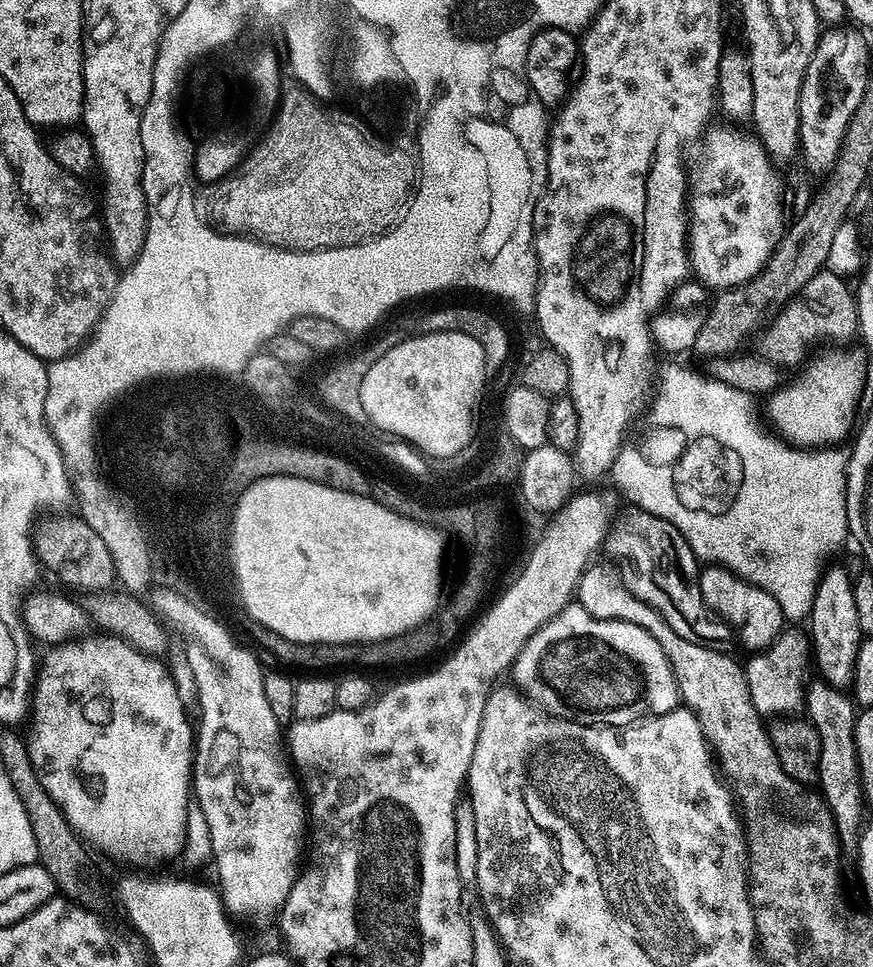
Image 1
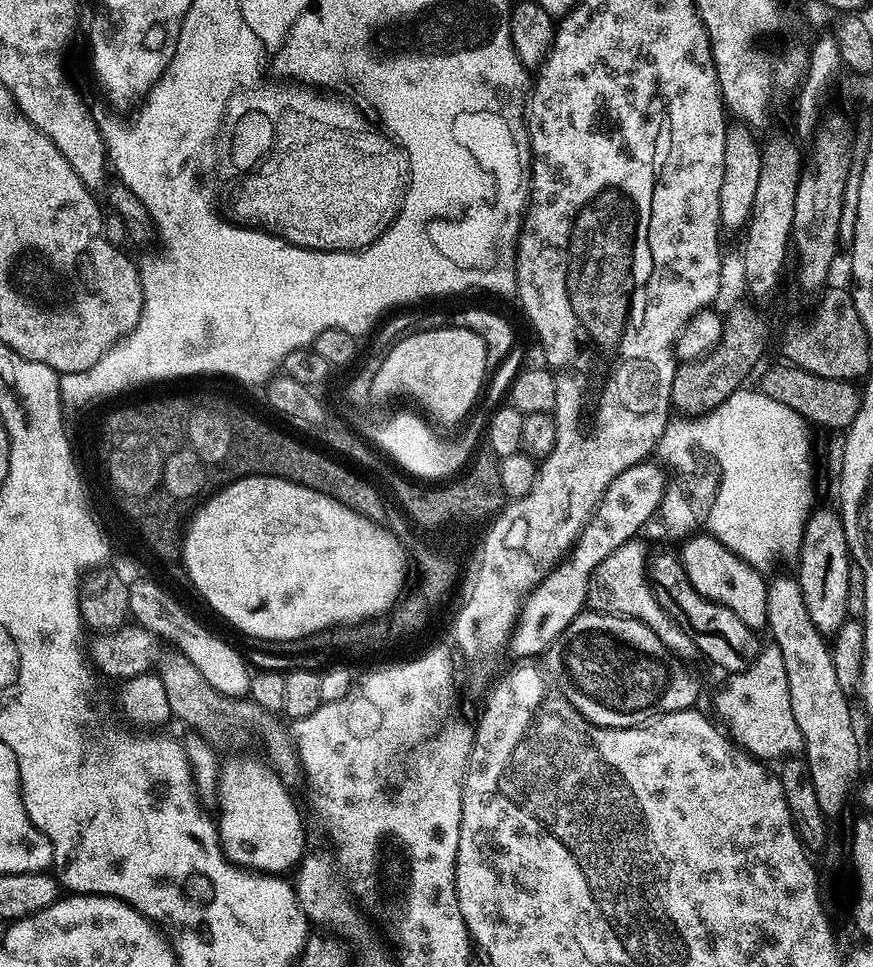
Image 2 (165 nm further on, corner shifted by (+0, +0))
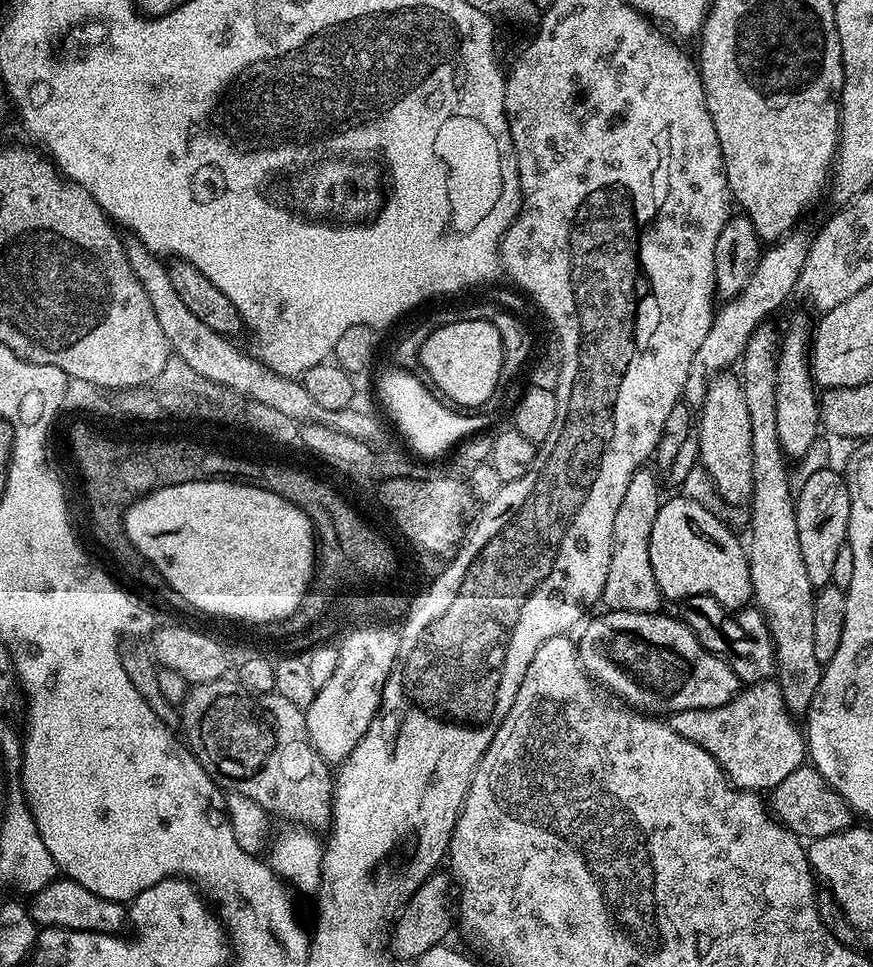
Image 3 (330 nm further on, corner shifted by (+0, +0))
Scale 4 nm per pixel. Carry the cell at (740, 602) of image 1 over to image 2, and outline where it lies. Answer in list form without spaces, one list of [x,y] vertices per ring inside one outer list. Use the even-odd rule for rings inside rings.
[[[692,534],[687,537],[684,549],[678,552],[680,565],[686,572],[686,578],[694,590],[706,600],[726,606],[726,610],[734,610],[738,618],[747,628],[764,630],[768,627],[766,618],[766,594],[768,580],[765,573],[758,568],[752,568],[738,554],[734,554],[722,542],[718,542],[707,534]]]

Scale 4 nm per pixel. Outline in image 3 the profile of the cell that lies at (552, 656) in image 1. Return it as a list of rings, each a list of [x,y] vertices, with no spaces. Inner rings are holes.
[[[604,610],[601,613],[601,616],[594,617],[592,621],[589,619],[583,625],[584,633],[581,634],[580,640],[578,639],[580,665],[605,693],[613,692],[608,694],[627,707],[644,714],[671,714],[699,708],[710,709],[729,704],[736,693],[741,691],[742,681],[736,675],[736,671],[728,665],[728,661],[723,656],[706,650],[683,619],[676,617],[675,620],[674,617],[664,616],[665,614],[660,612]]]

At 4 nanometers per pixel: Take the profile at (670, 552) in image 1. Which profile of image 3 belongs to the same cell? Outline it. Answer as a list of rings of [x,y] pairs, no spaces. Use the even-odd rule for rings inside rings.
[[[690,596],[683,601],[682,608],[684,608],[682,613],[684,623],[702,642],[702,646],[718,656],[723,656],[745,685],[773,679],[778,668],[776,646],[763,612],[748,606],[732,615],[709,596]],[[732,616],[736,616],[736,620]]]

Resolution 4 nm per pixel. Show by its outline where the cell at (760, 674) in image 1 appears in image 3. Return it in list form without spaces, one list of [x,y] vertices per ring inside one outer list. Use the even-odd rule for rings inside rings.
[[[775,679],[759,680],[757,684],[747,685],[736,693],[729,704],[717,708],[699,708],[685,712],[673,712],[670,716],[672,729],[682,738],[702,746],[720,764],[720,769],[725,772],[729,780],[738,788],[749,790],[771,790],[786,778],[795,768],[801,767],[806,760],[806,736],[795,724],[793,713],[788,711],[786,702],[782,698],[782,690]]]

